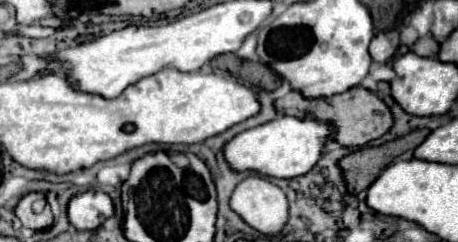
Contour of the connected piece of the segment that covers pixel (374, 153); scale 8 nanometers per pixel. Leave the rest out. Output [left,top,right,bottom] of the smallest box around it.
[339,129,429,195]

